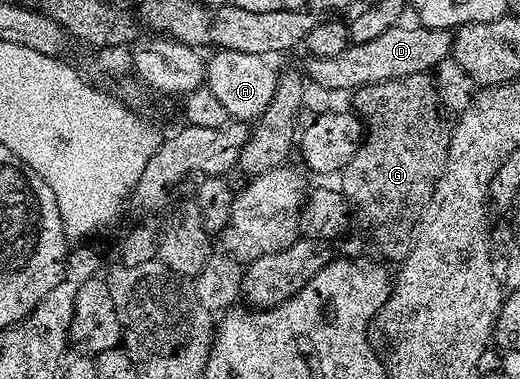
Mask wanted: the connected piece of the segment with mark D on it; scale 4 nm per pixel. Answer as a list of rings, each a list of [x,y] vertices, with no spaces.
[[[398,24],[387,28],[375,40],[367,40],[367,44],[351,44],[339,56],[326,58],[306,57],[303,63],[304,73],[308,81],[325,90],[349,90],[356,92],[362,86],[370,86],[376,82],[395,80],[403,76],[429,74],[436,71],[437,65],[453,53],[453,34],[448,30],[431,28],[428,30],[420,24],[405,26]]]

